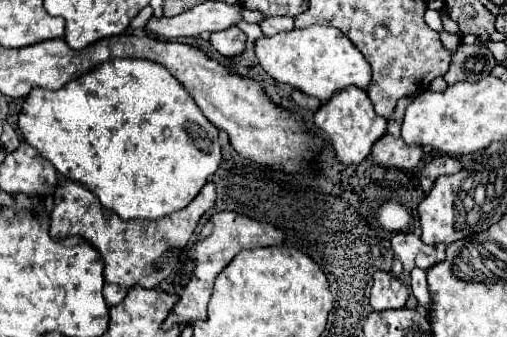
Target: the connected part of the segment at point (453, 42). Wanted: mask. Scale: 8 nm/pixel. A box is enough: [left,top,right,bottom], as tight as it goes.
[441,32,461,54]

